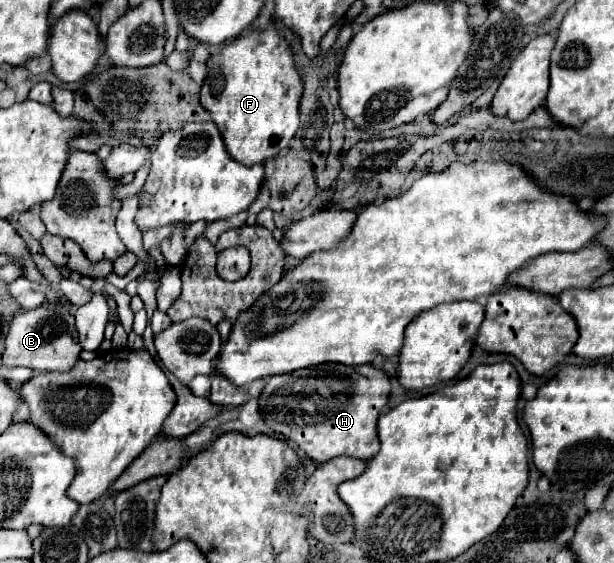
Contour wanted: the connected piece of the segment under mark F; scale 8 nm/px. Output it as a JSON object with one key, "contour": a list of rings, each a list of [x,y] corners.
{"contour":[[[270,24],[264,32],[258,34],[244,30],[242,36],[222,46],[222,52],[212,56],[206,64],[208,76],[202,84],[200,104],[212,114],[212,120],[222,134],[228,154],[236,162],[246,166],[254,166],[256,162],[274,158],[282,148],[288,146],[298,130],[298,104],[302,96],[302,78],[294,66],[294,56],[288,50],[288,44],[278,34],[276,26]]]}

